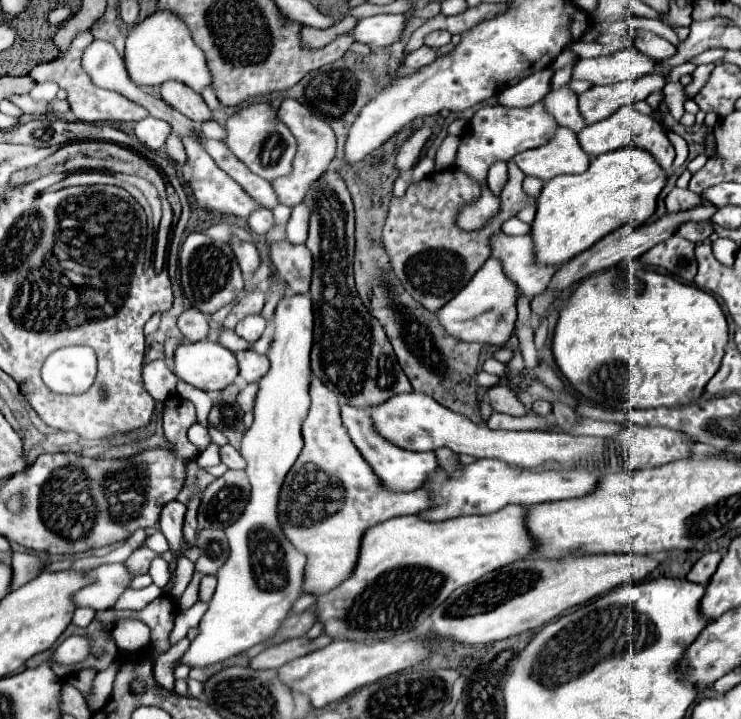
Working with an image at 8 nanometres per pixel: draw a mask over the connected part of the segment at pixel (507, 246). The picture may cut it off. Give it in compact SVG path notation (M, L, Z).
M496 233L490 237L492 257L500 259L506 277L528 297L544 291L548 277L558 267L536 267L532 257L532 237L510 237L506 233Z

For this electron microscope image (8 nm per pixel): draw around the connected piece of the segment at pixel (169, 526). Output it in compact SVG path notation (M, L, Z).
M172 501L162 509L162 515L160 515L160 531L166 535L172 551L178 551L180 545L182 545L184 511L186 511L184 503Z

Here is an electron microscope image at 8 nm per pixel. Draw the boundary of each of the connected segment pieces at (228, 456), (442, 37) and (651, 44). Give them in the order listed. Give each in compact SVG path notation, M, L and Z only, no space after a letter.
M224 445L220 447L220 459L228 469L244 469L246 461L240 455L240 451L236 451L232 445Z
M432 31L432 33L426 35L424 43L426 43L428 47L442 47L442 45L450 43L450 37L452 37L452 35L450 35L448 31Z
M636 29L634 47L640 53L644 53L644 55L648 55L652 59L658 59L658 61L660 59L666 59L666 57L672 57L672 53L676 51L676 47L670 41L658 37L652 31L644 31L644 29Z

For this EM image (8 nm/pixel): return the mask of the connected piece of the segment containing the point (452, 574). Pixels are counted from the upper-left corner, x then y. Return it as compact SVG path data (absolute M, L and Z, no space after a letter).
M508 505L490 515L464 515L438 523L402 515L366 529L352 575L316 599L312 611L318 623L328 637L346 641L368 641L384 633L392 639L412 631L460 585L528 557L534 541L528 537L524 511L520 505Z

